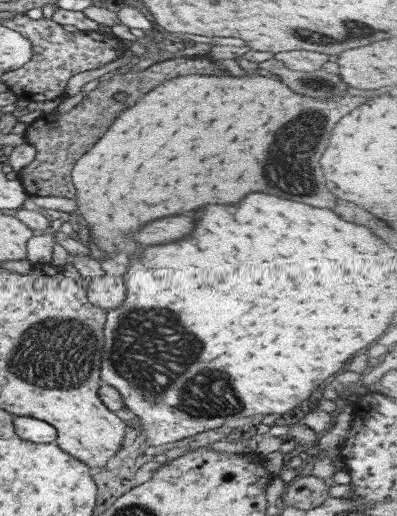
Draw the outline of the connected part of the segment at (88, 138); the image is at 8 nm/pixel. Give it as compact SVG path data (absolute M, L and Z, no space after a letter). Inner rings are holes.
M171 58L158 64L150 64L148 70L142 72L138 72L137 68L131 68L110 78L102 78L97 86L88 91L79 104L73 106L70 111L64 114L43 114L42 117L29 123L23 133L24 143L32 145L36 153L33 160L18 172L24 192L28 196L76 198L76 191L71 182L71 168L74 162L86 153L98 138L102 138L110 122L114 122L116 116L114 110L130 108L134 102L138 102L138 98L142 98L142 94L146 94L146 90L152 90L154 86L162 84L164 80L170 80L180 72L182 76L186 76L186 58L182 58L182 62L176 60L178 59ZM116 92L125 93L126 100L116 101L113 98Z

